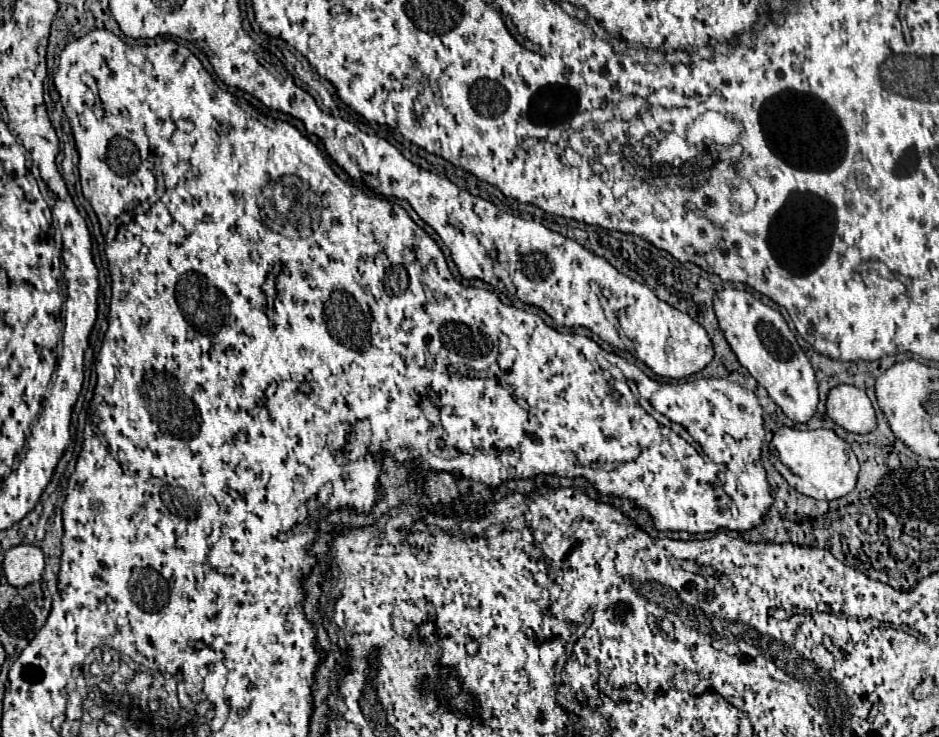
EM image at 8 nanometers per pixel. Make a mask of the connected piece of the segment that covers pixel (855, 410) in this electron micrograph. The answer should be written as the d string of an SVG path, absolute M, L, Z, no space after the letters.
M836 386L828 392L828 416L848 432L866 434L876 428L876 414L864 390L856 386Z

